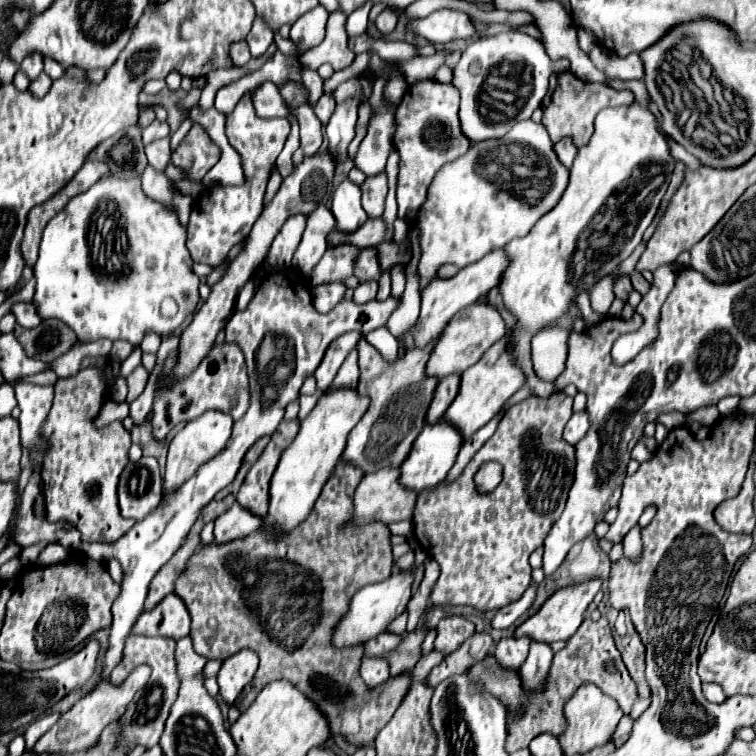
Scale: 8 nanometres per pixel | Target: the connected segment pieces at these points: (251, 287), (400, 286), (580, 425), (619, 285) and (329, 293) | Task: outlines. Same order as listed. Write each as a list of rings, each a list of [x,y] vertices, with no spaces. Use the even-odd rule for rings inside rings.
[[[248,280],[248,284],[244,284],[244,288],[242,288],[240,294],[238,294],[238,304],[236,304],[236,308],[238,308],[238,310],[244,310],[244,308],[248,306],[248,302],[252,300],[254,292],[256,292],[256,282],[254,282],[254,280]]]
[[[396,264],[391,268],[391,296],[400,298],[406,285],[405,266]]]
[[[586,410],[576,412],[576,414],[568,420],[568,424],[566,424],[566,428],[564,428],[564,440],[570,442],[570,444],[576,444],[576,442],[586,434],[588,428],[590,428],[588,412],[586,412]]]
[[[629,275],[622,276],[614,285],[614,293],[616,298],[620,298],[622,300],[627,300],[632,291],[633,287]]]
[[[328,282],[328,284],[320,284],[312,288],[312,296],[314,296],[314,306],[320,314],[330,312],[344,296],[346,286],[342,282]]]

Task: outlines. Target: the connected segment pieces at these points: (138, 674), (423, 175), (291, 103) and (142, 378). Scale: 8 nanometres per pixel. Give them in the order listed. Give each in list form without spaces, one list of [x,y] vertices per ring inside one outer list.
[[[140,664],[136,666],[128,678],[122,684],[112,684],[110,680],[104,680],[102,684],[98,684],[92,692],[88,692],[84,698],[80,698],[68,712],[64,712],[60,716],[60,720],[54,724],[52,730],[48,730],[36,744],[34,744],[34,752],[42,754],[54,754],[54,752],[62,752],[62,754],[74,754],[74,752],[84,752],[90,750],[92,746],[98,744],[102,730],[120,718],[120,712],[124,712],[124,708],[128,706],[128,702],[134,698],[134,694],[148,682],[150,678],[150,666]]]
[[[434,78],[414,82],[404,100],[398,104],[396,110],[396,136],[394,146],[400,154],[400,172],[398,172],[398,186],[396,186],[396,200],[398,200],[398,218],[414,224],[422,204],[426,202],[426,188],[430,186],[434,174],[448,162],[464,156],[474,142],[464,136],[458,118],[458,102],[460,92],[448,82],[438,82]]]
[[[288,80],[288,82],[284,82],[278,90],[280,90],[280,94],[282,94],[282,98],[284,98],[284,102],[288,104],[290,110],[300,108],[302,104],[308,104],[310,94],[308,94],[308,88],[306,88],[302,82]]]
[[[138,366],[126,380],[128,380],[128,396],[126,396],[126,400],[132,402],[142,394],[142,390],[144,390],[144,386],[148,382],[148,370],[144,366]]]

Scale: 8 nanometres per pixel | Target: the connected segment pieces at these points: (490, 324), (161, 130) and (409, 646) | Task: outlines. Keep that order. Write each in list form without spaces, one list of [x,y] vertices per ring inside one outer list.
[[[472,304],[464,310],[460,310],[440,332],[440,336],[432,348],[430,360],[426,364],[426,374],[436,380],[446,378],[448,374],[462,374],[464,370],[474,366],[484,356],[484,352],[494,342],[498,342],[504,334],[506,334],[506,324],[492,304]]]
[[[155,119],[153,124],[144,130],[142,140],[144,140],[146,144],[150,144],[150,142],[154,142],[154,140],[158,140],[158,138],[166,138],[168,134],[170,134],[170,126],[168,126],[168,123],[166,121],[162,123]]]
[[[420,622],[418,628],[412,634],[404,636],[404,648],[400,648],[400,652],[396,652],[396,656],[386,656],[390,660],[390,664],[392,664],[392,676],[412,670],[412,666],[420,658],[422,638],[424,638],[424,626]]]

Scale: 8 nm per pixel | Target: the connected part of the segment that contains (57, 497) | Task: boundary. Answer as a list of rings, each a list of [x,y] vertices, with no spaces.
[[[88,366],[76,376],[56,380],[54,404],[44,426],[50,438],[50,454],[42,468],[42,494],[46,500],[46,518],[50,522],[68,520],[82,532],[82,540],[112,542],[116,536],[128,532],[136,520],[124,518],[118,508],[118,480],[130,462],[130,432],[120,420],[102,428],[96,426],[106,396],[106,374],[98,366]]]

